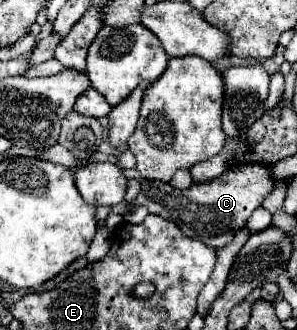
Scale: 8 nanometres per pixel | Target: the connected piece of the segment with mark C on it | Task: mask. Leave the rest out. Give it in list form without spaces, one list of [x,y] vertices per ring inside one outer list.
[[[233,163],[223,175],[209,179],[209,183],[191,183],[189,189],[175,189],[169,183],[157,179],[143,179],[141,191],[133,203],[125,207],[125,213],[131,213],[139,207],[147,207],[149,213],[161,215],[177,223],[177,227],[193,239],[199,239],[215,249],[221,249],[231,243],[233,235],[245,227],[249,215],[263,203],[263,197],[273,189],[273,177],[263,165],[245,165]]]

